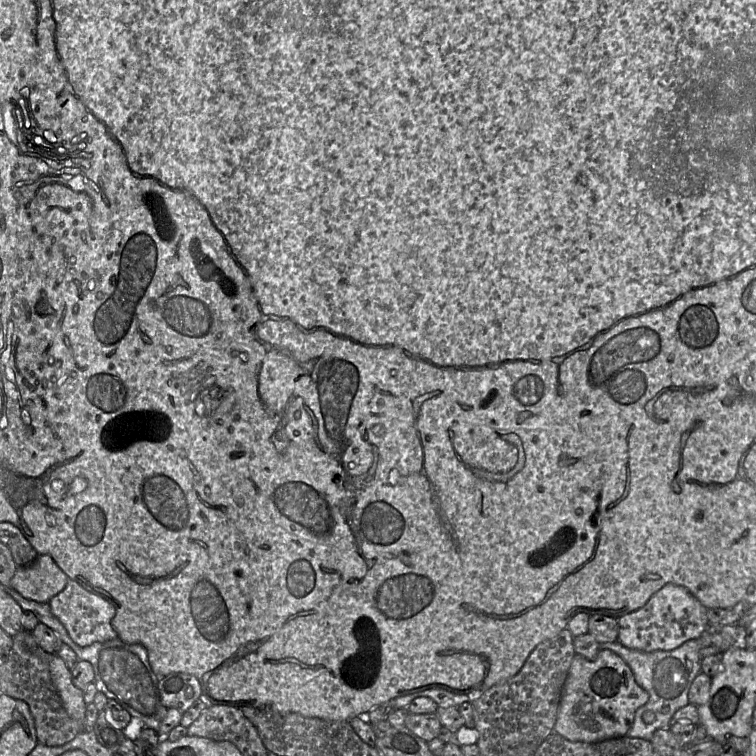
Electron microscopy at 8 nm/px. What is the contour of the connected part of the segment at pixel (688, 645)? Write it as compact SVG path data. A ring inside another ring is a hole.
M700 638L688 640L673 650L644 652L630 649L619 641L600 643L600 650L605 649L621 656L631 667L637 683L649 693L648 702L637 709L633 726L627 735L651 741L656 730L670 728L675 712L690 703L689 689L696 676L702 672ZM647 711L652 711L656 715L655 720L650 724L643 720L643 715Z

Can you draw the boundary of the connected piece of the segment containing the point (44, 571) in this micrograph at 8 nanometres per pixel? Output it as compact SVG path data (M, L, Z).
M39 555L31 565L17 568L10 588L29 600L49 604L66 587L68 580L50 555Z

